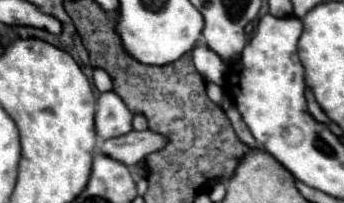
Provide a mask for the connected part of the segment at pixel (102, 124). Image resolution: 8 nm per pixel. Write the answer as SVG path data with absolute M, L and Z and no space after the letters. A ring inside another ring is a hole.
M104 92L100 94L96 106L96 118L94 118L96 136L100 136L102 140L124 136L132 130L132 118L134 114L126 108L126 104L118 94Z

